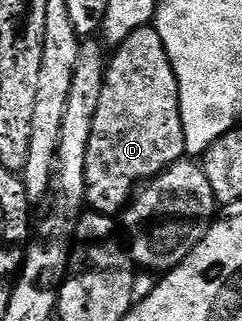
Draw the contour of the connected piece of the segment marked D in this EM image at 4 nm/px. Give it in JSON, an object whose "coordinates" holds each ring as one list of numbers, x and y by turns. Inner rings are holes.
{"coordinates":[[147,26,135,30,133,34,128,34,128,38,124,38,121,46,113,49,106,66,104,90,100,90,100,106,92,122,92,138,88,138,84,158,86,204,95,212,111,218,117,217,133,200,140,186,168,170,186,155,180,90,172,62,168,58,168,50,164,50,164,42,157,27]]}

